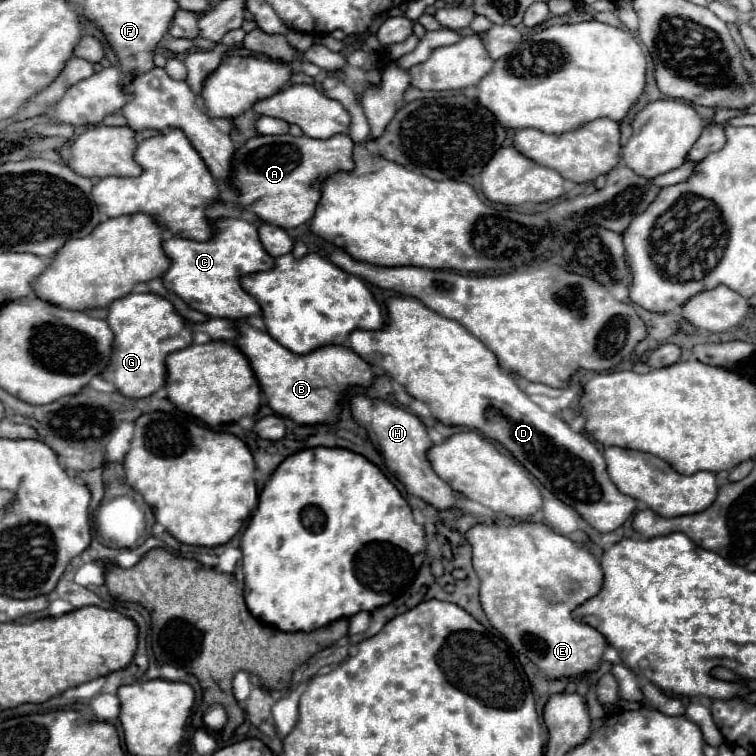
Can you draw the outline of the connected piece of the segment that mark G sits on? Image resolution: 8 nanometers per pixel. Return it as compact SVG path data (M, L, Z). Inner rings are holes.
M135 293L135 295L127 295L127 297L113 301L109 305L107 323L115 335L113 351L111 351L105 371L101 371L99 377L113 383L117 387L117 391L129 399L149 397L157 389L161 389L165 385L165 357L191 343L191 329L185 325L185 319L179 313L175 313L175 307L167 299L153 295L153 293Z

